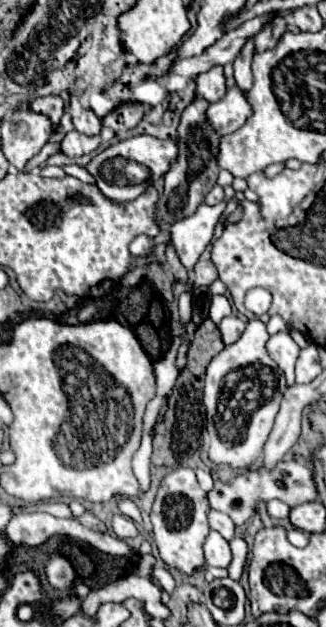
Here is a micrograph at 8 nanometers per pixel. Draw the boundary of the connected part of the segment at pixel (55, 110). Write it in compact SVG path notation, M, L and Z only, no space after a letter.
M45 95L45 97L37 97L33 103L31 103L31 109L37 109L39 113L49 113L49 117L61 117L63 115L63 109L65 109L65 103L59 95Z

